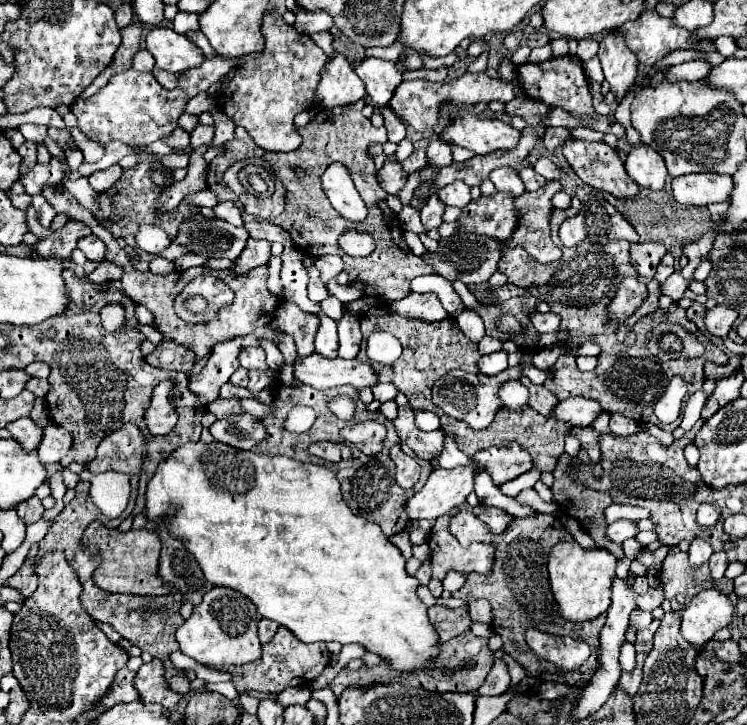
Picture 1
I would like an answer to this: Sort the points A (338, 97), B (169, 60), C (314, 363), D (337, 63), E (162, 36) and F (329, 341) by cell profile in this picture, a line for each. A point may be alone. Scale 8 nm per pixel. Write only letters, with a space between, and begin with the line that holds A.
A D
B E
C
F

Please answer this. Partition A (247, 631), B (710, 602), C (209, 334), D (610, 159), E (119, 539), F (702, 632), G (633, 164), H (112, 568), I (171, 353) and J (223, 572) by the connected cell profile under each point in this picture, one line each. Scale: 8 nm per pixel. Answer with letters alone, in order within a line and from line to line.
A
B F
C
D
E H
G
I
J

